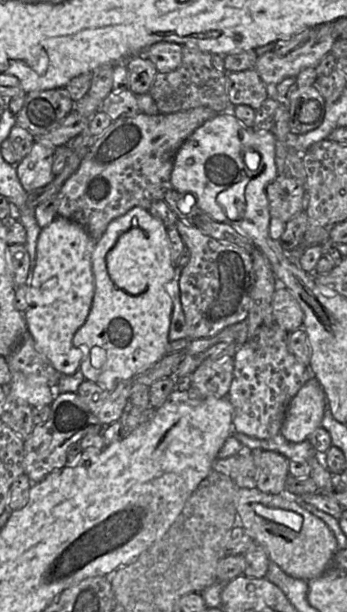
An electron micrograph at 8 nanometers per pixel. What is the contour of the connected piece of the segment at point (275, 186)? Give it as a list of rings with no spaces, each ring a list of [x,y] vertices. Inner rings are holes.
[[[277,175],[266,194],[270,216],[284,223],[304,211],[304,188],[292,177]]]

